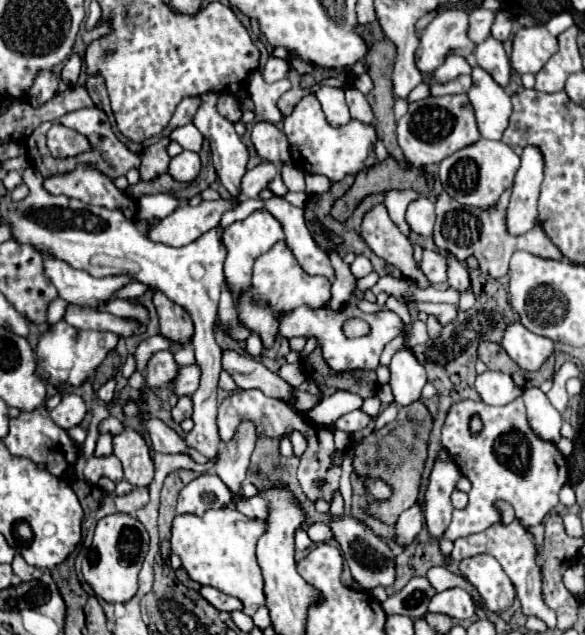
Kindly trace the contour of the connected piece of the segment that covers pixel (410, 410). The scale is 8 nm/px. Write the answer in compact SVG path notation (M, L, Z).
M416 401L408 407L400 407L398 417L392 423L384 425L376 433L370 433L358 445L354 443L354 449L356 449L354 469L360 473L360 477L366 479L372 475L380 475L382 479L388 479L388 483L392 483L392 489L394 489L392 499L388 499L384 503L372 501L368 507L368 511L374 517L378 517L380 521L392 525L398 521L402 511L410 509L416 503L424 463L428 457L428 439L430 439L432 423L434 423L434 419L432 419L428 407L424 405L424 401Z

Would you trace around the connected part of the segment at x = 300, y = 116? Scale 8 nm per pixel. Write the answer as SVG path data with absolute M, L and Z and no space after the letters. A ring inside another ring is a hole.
M314 95L304 97L296 105L296 111L292 111L292 115L284 117L284 133L290 141L290 155L292 155L294 165L306 173L326 175L334 183L340 181L348 173L356 175L360 169L366 169L376 163L374 127L354 121L354 119L346 127L338 127L338 129L330 127L326 123L320 103Z

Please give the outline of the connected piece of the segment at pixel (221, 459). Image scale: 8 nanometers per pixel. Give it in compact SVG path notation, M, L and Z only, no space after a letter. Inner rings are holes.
M242 421L230 441L220 449L214 471L230 487L234 499L240 495L240 485L246 477L250 455L256 445L256 425L252 421Z

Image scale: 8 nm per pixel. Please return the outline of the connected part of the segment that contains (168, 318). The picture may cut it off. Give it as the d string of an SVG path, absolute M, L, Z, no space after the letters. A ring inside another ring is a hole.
M154 289L152 301L154 301L154 307L160 317L160 333L162 335L170 337L174 343L184 343L186 339L190 339L194 335L190 313L184 307L172 303L158 289Z

